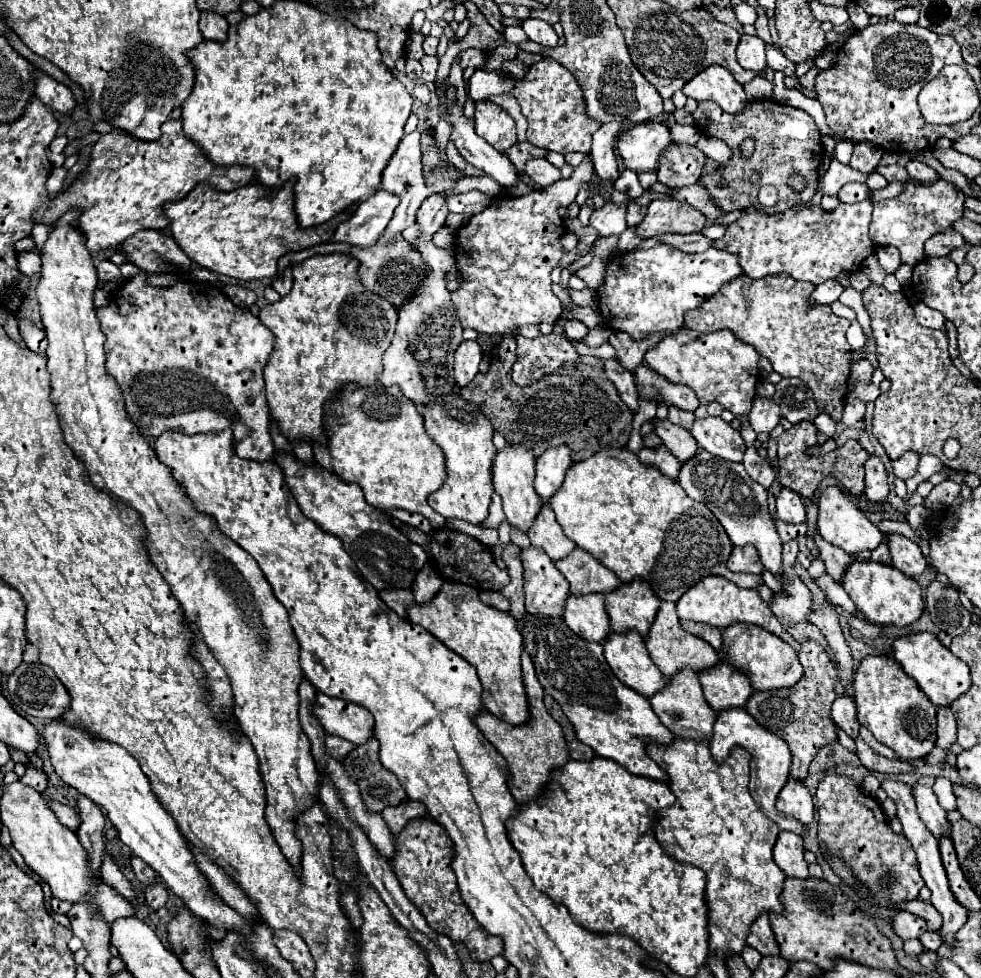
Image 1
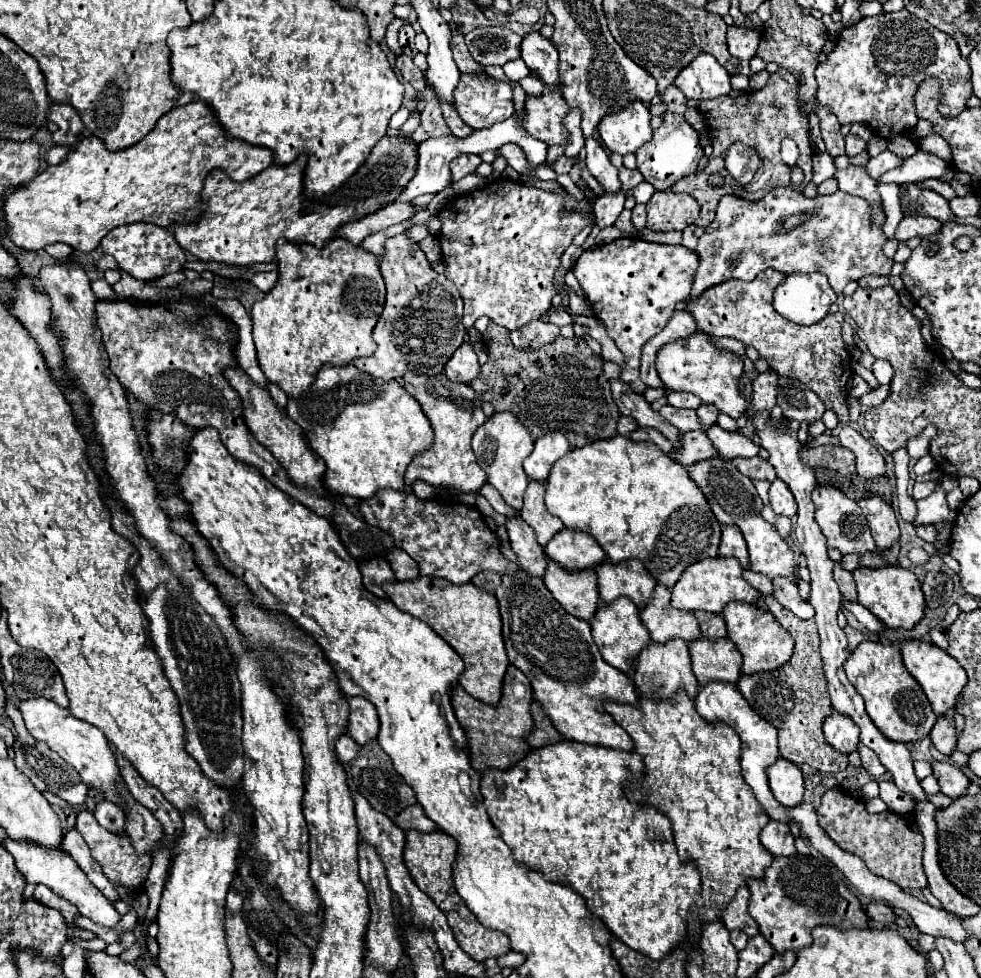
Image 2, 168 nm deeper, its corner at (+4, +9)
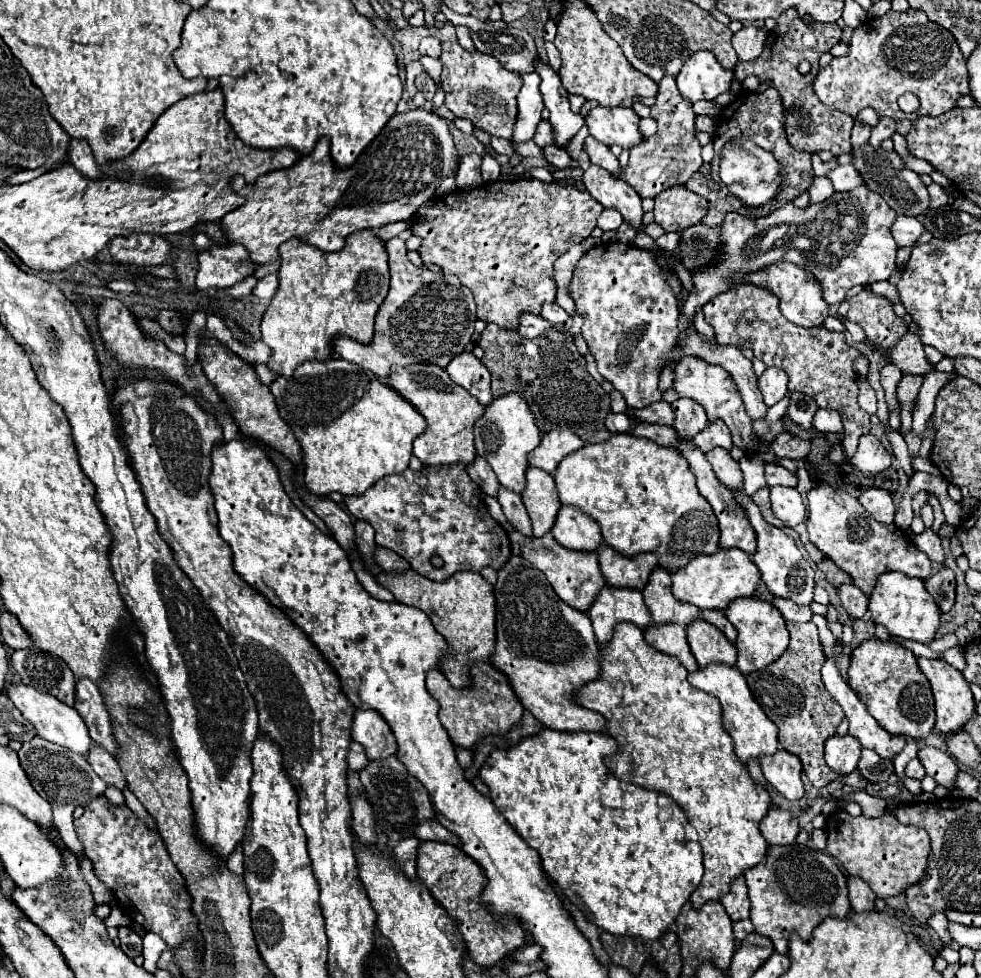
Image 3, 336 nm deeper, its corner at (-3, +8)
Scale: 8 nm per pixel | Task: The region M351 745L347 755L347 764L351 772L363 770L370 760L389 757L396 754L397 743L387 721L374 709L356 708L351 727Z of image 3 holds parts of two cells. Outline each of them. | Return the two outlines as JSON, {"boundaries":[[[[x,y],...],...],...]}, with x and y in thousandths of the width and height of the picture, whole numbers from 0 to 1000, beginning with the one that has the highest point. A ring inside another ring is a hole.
{"boundaries":[[[[363,724],[358,757],[368,761],[377,777],[404,771],[405,760],[394,737],[381,725]]],[[[359,758],[357,766],[354,772],[354,781],[358,789],[366,789],[370,787],[374,781],[376,781],[377,776],[374,771],[371,770],[370,763]]]]}

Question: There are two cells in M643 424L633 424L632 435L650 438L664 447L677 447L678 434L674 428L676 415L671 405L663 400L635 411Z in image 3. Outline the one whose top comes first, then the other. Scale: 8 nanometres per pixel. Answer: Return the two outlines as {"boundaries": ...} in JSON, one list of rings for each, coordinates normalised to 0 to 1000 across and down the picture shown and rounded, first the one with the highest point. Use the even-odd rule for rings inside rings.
{"boundaries":[[[[676,409],[647,420],[646,425],[659,434],[687,437],[689,424],[684,414]]],[[[645,434],[644,445],[663,448],[677,457],[690,457],[691,444],[687,437],[671,434]]]]}

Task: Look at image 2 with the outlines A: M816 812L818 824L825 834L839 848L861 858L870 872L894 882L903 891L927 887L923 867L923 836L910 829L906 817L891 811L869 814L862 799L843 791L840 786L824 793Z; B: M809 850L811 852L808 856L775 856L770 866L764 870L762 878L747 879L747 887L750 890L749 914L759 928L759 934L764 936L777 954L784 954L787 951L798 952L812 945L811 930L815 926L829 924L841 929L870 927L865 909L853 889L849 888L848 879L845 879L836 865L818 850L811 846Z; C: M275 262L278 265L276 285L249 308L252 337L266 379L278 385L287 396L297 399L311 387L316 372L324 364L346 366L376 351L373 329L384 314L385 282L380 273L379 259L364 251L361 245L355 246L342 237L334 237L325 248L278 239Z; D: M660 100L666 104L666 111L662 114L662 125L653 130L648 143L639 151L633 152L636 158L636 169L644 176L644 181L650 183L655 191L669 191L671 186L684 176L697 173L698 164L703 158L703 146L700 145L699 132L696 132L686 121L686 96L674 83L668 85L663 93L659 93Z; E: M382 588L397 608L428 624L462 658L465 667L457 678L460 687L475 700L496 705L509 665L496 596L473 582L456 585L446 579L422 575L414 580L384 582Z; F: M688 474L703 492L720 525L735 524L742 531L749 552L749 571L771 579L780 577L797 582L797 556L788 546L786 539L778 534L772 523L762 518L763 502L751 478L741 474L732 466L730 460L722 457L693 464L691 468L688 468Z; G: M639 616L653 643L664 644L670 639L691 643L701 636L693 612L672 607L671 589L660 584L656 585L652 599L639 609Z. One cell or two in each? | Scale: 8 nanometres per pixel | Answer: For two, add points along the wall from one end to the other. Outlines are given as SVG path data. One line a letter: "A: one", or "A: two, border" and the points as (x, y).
A: one
B: one
C: one
D: one
E: one
F: one
G: one

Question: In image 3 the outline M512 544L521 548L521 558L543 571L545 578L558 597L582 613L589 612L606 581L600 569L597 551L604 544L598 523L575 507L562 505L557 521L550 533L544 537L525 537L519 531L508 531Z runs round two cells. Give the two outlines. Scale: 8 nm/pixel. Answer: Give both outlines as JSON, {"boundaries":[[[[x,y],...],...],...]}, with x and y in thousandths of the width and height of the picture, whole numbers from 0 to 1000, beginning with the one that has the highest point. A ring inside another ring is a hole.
{"boundaries":[[[[573,516],[563,549],[583,564],[609,564],[616,552],[610,535],[586,518]]],[[[522,542],[518,543],[518,549],[523,557],[531,560],[531,571],[535,576],[542,577],[554,584],[556,591],[575,617],[587,625],[600,626],[600,622],[604,620],[611,605],[618,597],[611,579],[609,564],[583,564],[570,557],[563,549],[563,545],[558,545],[555,549],[540,550],[529,543]]]]}

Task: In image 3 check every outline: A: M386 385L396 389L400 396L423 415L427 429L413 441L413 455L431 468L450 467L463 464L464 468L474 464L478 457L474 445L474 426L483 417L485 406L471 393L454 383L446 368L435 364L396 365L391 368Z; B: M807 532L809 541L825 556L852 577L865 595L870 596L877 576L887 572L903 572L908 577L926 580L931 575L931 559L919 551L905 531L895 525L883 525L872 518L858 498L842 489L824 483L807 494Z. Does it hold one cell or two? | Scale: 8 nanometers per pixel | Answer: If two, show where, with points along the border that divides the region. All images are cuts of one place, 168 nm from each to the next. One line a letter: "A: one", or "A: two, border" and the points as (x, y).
A: one
B: one

